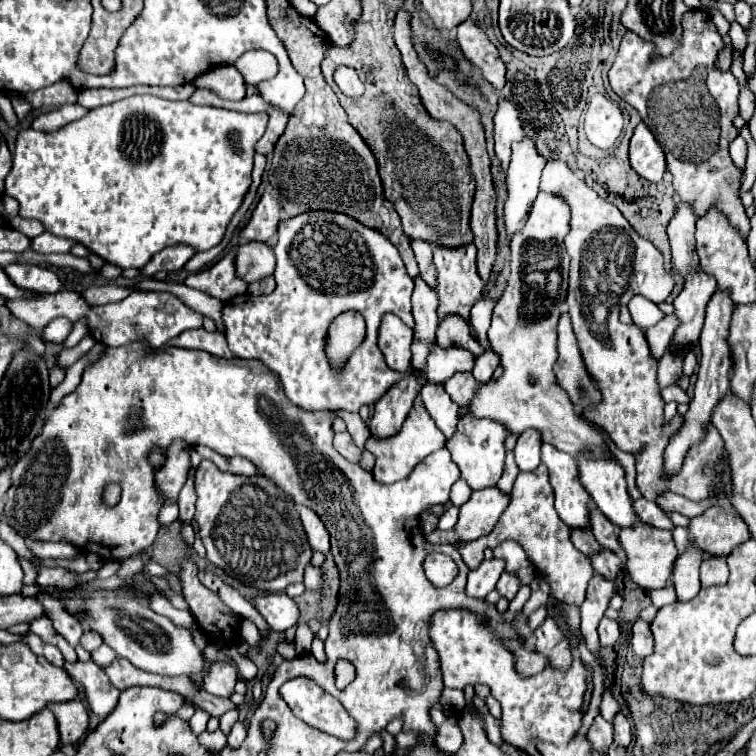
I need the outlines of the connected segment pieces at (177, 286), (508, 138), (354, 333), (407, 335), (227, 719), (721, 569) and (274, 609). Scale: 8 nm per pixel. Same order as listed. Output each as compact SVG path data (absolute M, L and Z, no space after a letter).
M142 279L133 287L146 291L170 292L174 294L174 296L178 296L178 298L180 298L186 306L190 306L192 310L196 310L196 312L200 312L200 314L204 314L204 316L210 316L210 318L216 322L218 330L222 332L222 328L220 328L220 312L222 312L222 306L224 306L224 304L218 302L216 298L212 298L212 296L208 296L208 294L204 294L204 292L192 290L192 288L188 288L186 284L172 281Z
M508 100L498 104L498 112L494 116L494 138L496 138L496 156L500 160L500 170L506 172L510 164L512 142L520 142L524 138L524 128L518 118L518 112Z
M346 310L330 322L326 334L326 356L334 372L344 370L350 354L364 340L364 332L366 332L364 318L356 310Z
M386 314L382 318L378 330L378 346L392 370L402 374L410 370L412 330L396 314Z
M232 710L232 712L226 712L226 714L224 714L222 718L220 718L220 730L222 730L222 732L224 732L226 736L228 736L236 720L238 720L238 710Z
M710 558L710 560L702 560L700 564L700 582L704 588L710 586L720 586L724 584L729 577L729 568L725 559Z
M262 594L254 600L256 610L264 616L268 626L276 632L286 632L298 622L298 606L292 598L282 594Z

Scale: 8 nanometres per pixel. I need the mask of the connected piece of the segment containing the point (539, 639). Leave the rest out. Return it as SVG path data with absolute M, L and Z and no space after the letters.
M546 618L544 624L534 632L536 634L536 652L544 654L548 658L548 664L554 670L568 670L572 664L572 652L570 652L570 640L568 636L558 628L554 618Z

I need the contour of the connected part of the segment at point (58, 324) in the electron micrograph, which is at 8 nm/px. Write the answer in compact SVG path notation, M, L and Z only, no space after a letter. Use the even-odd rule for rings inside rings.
M56 318L44 328L44 340L60 344L60 342L64 342L68 338L70 332L72 332L72 322L64 320L64 318Z

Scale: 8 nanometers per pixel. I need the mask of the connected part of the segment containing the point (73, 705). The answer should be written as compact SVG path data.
M78 698L68 700L64 704L48 704L48 708L56 716L62 744L76 744L86 734L88 710Z

